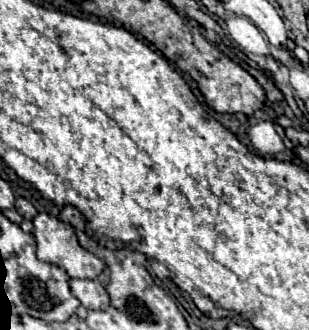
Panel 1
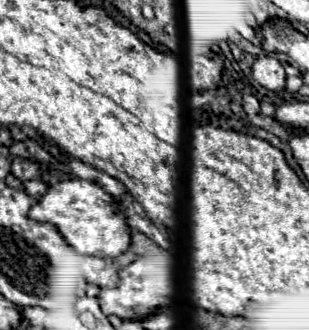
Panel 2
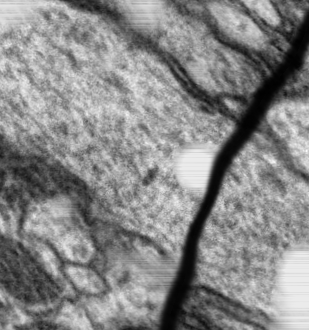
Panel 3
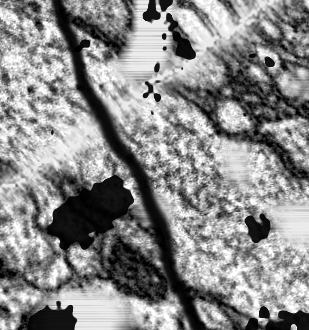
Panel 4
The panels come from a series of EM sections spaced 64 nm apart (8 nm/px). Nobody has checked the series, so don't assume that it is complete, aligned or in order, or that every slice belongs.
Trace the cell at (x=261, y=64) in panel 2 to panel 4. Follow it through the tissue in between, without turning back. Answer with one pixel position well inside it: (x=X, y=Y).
(x=290, y=86)

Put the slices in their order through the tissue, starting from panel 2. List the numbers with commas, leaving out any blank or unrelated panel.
2, 3, 1, 4

